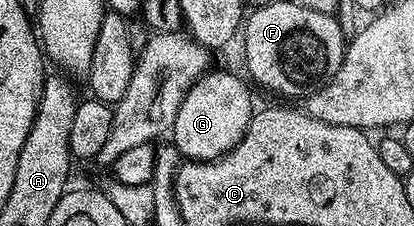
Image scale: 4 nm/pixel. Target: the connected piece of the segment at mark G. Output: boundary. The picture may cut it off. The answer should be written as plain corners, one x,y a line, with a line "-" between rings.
214,68
187,91
171,130
173,145
190,161
214,161
231,151
243,139
255,112
249,89
233,73

